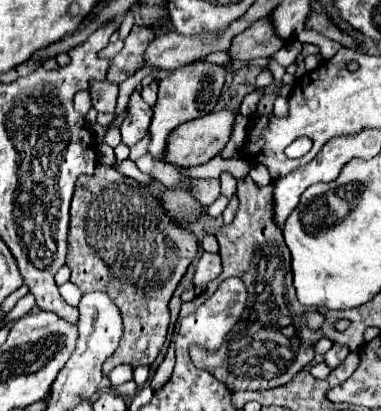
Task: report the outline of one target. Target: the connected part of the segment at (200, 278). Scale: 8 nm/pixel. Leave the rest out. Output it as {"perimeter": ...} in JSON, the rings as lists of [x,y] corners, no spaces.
{"perimeter":[[[204,252],[198,260],[196,266],[196,274],[194,274],[194,286],[202,286],[208,284],[210,280],[218,278],[222,272],[222,264],[220,264],[220,254],[210,254]]]}

